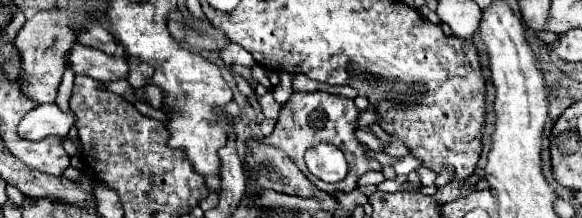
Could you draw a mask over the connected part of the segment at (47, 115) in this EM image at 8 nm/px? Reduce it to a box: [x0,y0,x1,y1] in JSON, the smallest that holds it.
[17,105,75,141]

